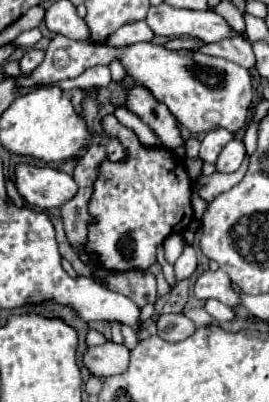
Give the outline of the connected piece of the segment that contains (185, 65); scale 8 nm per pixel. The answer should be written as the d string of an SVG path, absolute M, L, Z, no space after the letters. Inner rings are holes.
M56 34L46 50L46 56L42 64L32 70L28 76L18 76L16 86L46 86L56 84L66 78L76 78L84 70L104 64L108 66L112 60L118 60L128 76L138 84L150 90L150 94L168 106L170 114L190 132L202 134L210 132L214 128L226 128L230 132L236 132L246 126L250 102L252 102L252 82L250 72L242 66L236 66L234 62L228 62L224 58L208 56L202 52L192 50L168 50L158 44L150 42L138 42L122 48L114 48L108 44L92 44L92 42L78 42L70 40L66 36ZM58 50L64 50L59 51ZM57 59L66 59L64 62L56 62Z

